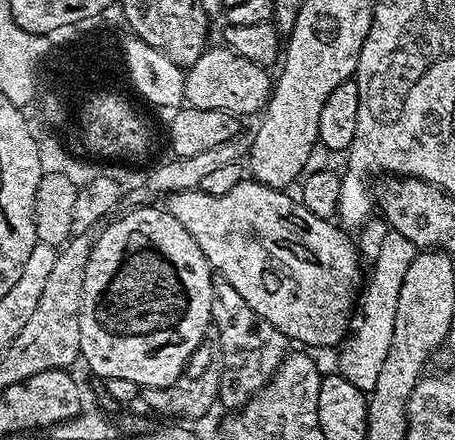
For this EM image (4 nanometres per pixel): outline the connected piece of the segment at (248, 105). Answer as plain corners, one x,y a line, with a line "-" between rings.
218,44
214,50
202,49
199,60
185,70
185,102
195,108
218,110
244,116
262,109
269,101
271,74
258,62
247,60

